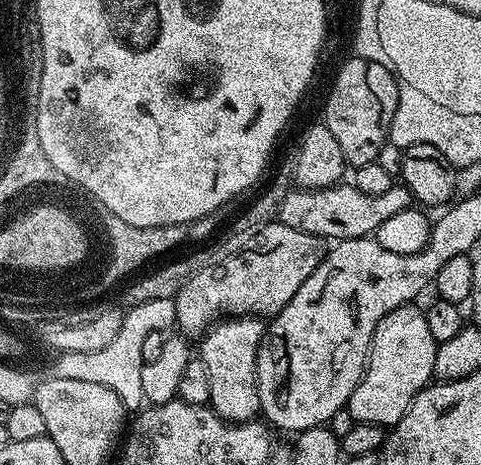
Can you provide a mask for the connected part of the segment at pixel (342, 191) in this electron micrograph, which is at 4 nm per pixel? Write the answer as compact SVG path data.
M336 185L312 191L292 189L279 203L277 219L278 222L289 225L289 229L301 229L301 233L317 235L327 241L366 239L374 236L376 229L388 217L412 206L409 189L402 185L393 185L386 193L380 193L377 197L369 197L369 193L361 193L361 189L350 185Z

